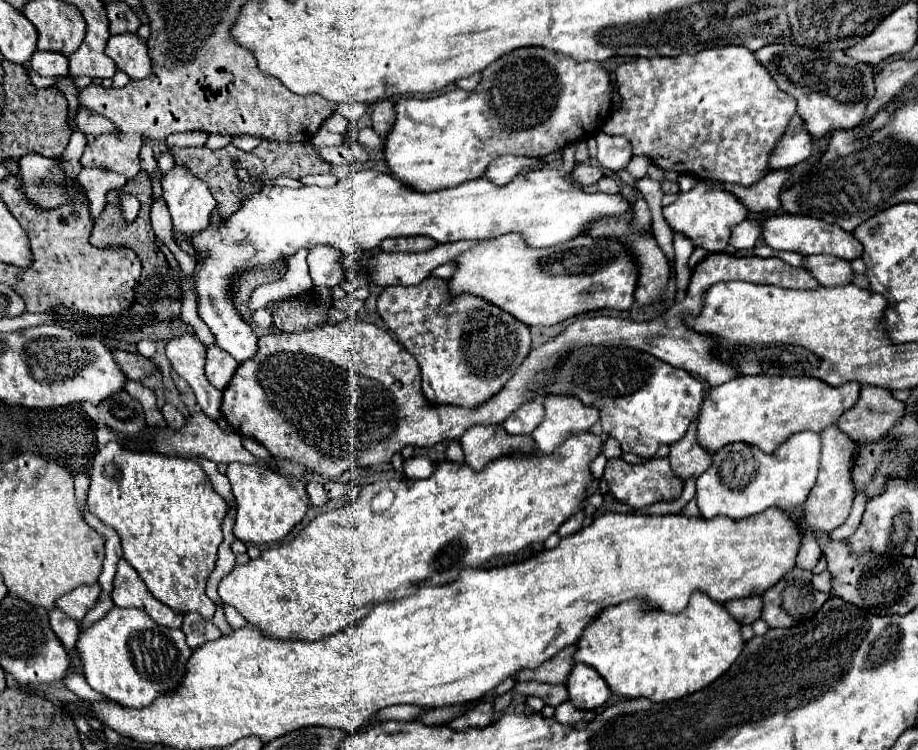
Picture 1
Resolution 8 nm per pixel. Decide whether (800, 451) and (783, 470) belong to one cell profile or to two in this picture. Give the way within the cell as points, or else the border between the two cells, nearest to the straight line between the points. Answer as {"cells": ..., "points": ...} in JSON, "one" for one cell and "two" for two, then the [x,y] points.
{"cells":"one","points":[[807,461],[800,467]]}

